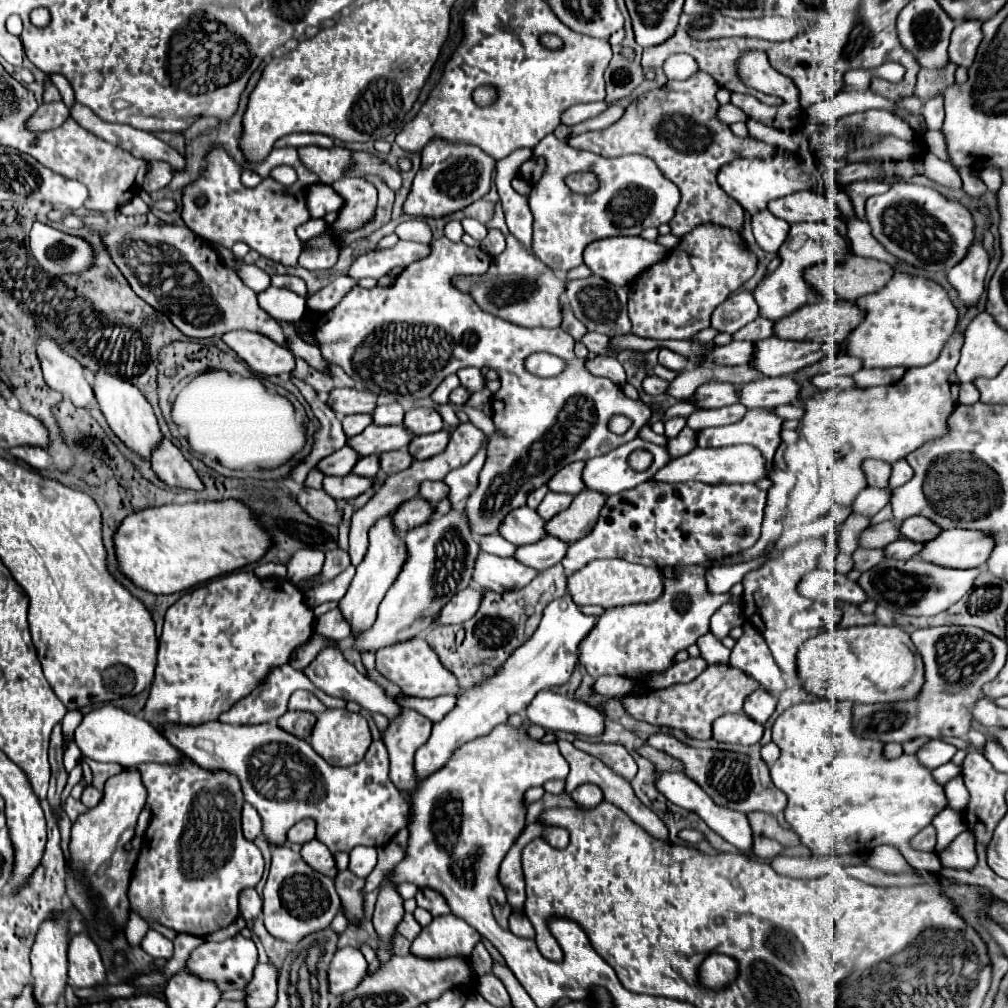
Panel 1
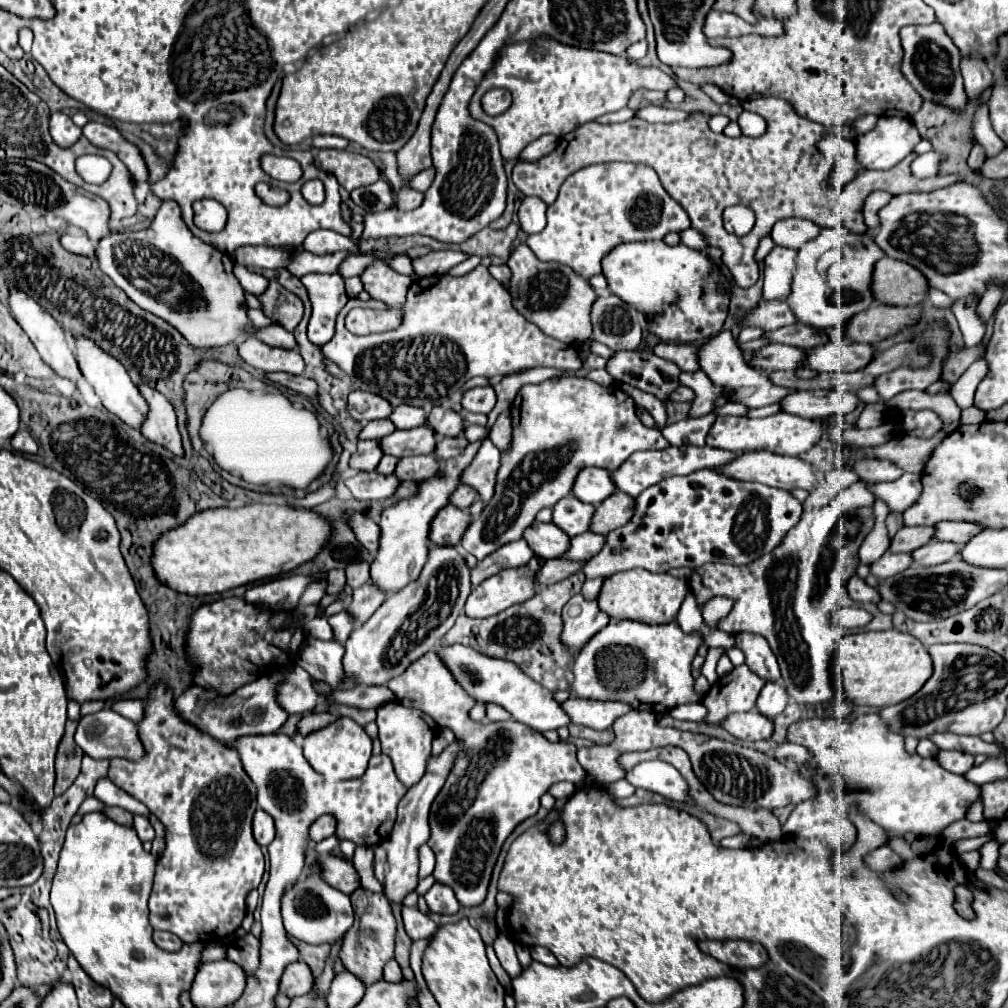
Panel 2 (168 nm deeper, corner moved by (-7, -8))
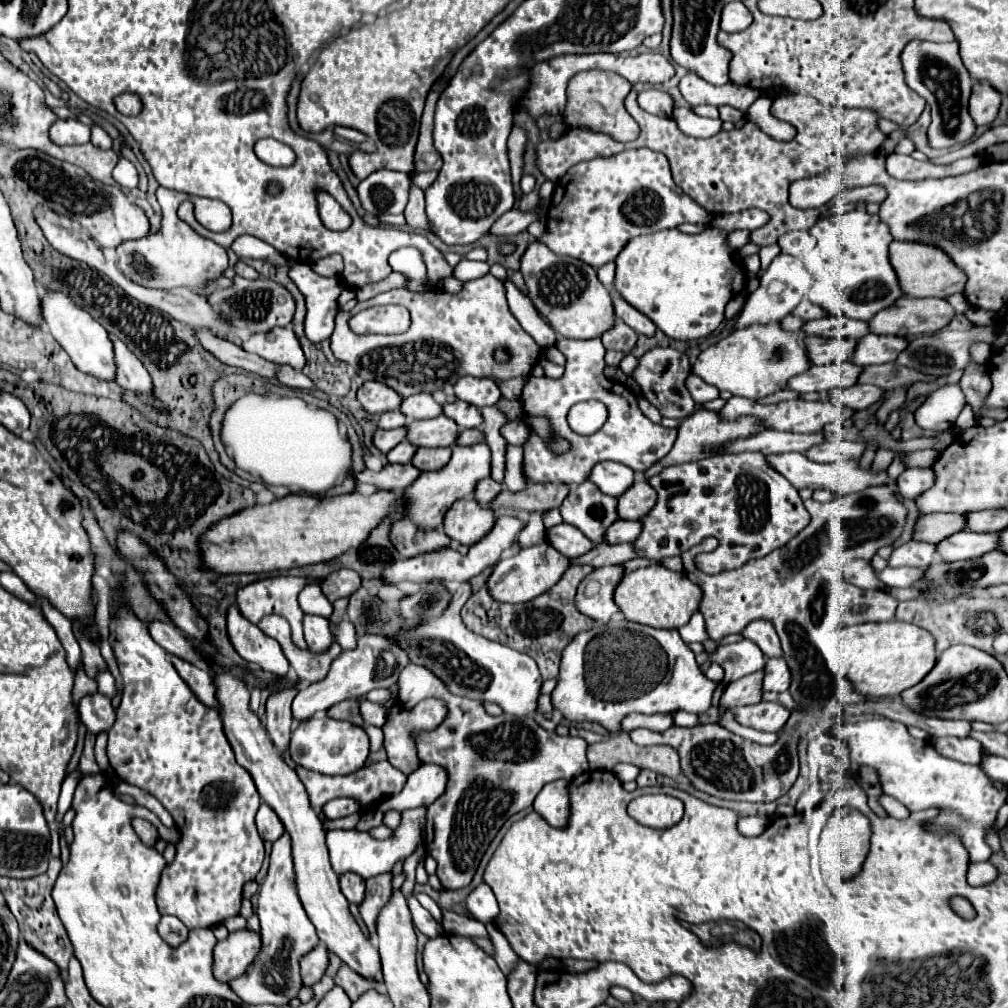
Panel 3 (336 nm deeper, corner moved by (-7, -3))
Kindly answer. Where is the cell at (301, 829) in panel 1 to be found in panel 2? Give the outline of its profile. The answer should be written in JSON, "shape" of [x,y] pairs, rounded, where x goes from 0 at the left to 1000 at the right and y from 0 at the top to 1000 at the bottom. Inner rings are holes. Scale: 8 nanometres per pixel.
{"shape":[[[317,810],[310,819],[308,819],[308,833],[310,835],[317,835],[325,829],[329,829],[333,823],[333,813],[325,812],[325,810]]]}

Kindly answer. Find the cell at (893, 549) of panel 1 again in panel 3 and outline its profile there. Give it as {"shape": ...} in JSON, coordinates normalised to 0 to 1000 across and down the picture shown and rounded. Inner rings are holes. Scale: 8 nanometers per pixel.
{"shape":[[[952,527],[940,533],[938,537],[929,541],[929,549],[937,557],[950,557],[950,555],[968,555],[984,545],[990,543],[990,531],[966,529],[966,527]]]}

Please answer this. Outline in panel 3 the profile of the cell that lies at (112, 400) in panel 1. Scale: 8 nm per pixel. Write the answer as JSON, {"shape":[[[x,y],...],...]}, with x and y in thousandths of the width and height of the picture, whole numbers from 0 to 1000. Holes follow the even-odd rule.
{"shape":[[[46,287],[44,293],[40,295],[40,307],[42,307],[42,316],[48,328],[60,340],[60,344],[69,352],[71,360],[79,368],[103,378],[113,378],[115,364],[113,364],[113,354],[111,354],[111,340],[107,338],[105,326],[89,311],[79,307],[67,293],[60,289],[52,289],[52,287]]]}

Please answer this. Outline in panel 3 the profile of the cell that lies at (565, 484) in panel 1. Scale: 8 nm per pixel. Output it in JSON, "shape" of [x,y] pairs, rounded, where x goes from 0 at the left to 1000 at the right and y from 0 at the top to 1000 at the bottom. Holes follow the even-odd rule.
{"shape":[[[597,457],[587,465],[585,475],[591,481],[595,481],[599,489],[607,489],[607,493],[615,493],[629,479],[629,467],[611,457]]]}

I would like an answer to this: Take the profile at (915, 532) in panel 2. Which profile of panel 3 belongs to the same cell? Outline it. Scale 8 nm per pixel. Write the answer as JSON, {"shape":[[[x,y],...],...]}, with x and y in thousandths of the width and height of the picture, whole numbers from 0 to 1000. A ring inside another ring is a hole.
{"shape":[[[923,509],[911,515],[907,535],[929,541],[938,533],[956,525],[958,525],[958,509]]]}

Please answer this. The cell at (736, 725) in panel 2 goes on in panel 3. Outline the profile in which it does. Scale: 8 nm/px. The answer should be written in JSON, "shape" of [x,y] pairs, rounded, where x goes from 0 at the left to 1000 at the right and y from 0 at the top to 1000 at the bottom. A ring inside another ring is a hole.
{"shape":[[[754,695],[738,703],[726,703],[726,707],[730,707],[730,713],[734,713],[740,721],[768,727],[772,727],[784,711],[784,705],[778,699],[764,695]]]}

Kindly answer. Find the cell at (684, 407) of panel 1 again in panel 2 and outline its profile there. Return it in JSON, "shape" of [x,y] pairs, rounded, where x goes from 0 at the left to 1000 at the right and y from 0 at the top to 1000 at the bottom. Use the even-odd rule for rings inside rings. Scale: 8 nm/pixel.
{"shape":[[[721,399],[719,402],[715,404],[710,404],[708,409],[710,413],[738,413],[742,409],[742,405],[740,405],[737,401],[733,399]]]}

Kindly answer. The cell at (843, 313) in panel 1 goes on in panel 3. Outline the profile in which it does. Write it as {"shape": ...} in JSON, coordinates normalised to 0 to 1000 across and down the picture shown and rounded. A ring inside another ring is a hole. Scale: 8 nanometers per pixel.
{"shape":[[[893,295],[889,303],[875,307],[861,318],[865,330],[871,332],[893,332],[907,334],[915,330],[929,330],[937,326],[948,309],[938,297],[909,297],[909,295]]]}

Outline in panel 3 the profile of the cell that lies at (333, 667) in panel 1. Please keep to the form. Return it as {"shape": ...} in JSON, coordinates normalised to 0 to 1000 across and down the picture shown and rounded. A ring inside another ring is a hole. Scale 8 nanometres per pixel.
{"shape":[[[302,610],[300,622],[302,622],[302,634],[308,646],[319,648],[329,640],[327,614],[317,612],[317,610]]]}

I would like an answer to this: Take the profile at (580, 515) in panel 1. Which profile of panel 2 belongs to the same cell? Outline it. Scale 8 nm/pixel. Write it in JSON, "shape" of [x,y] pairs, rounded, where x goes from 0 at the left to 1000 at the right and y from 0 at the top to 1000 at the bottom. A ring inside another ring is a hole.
{"shape":[[[619,488],[605,490],[589,508],[587,518],[585,518],[585,528],[589,530],[603,530],[623,518],[627,512],[627,502],[629,494],[623,494]]]}

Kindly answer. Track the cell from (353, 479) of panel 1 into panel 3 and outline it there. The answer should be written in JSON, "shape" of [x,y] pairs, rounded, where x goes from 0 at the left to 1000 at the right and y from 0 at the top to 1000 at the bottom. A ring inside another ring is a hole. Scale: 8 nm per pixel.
{"shape":[[[403,459],[403,461],[383,461],[377,469],[371,469],[371,467],[363,465],[359,469],[353,469],[351,475],[355,479],[371,479],[377,485],[399,489],[405,481],[409,481],[415,475],[417,469],[419,467],[413,465],[409,459]]]}

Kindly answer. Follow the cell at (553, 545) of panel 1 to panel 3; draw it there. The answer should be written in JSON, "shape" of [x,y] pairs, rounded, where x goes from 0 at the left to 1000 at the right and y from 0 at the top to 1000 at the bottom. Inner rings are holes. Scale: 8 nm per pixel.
{"shape":[[[615,515],[603,525],[603,537],[601,539],[623,539],[631,537],[637,527],[637,517],[621,517]]]}

